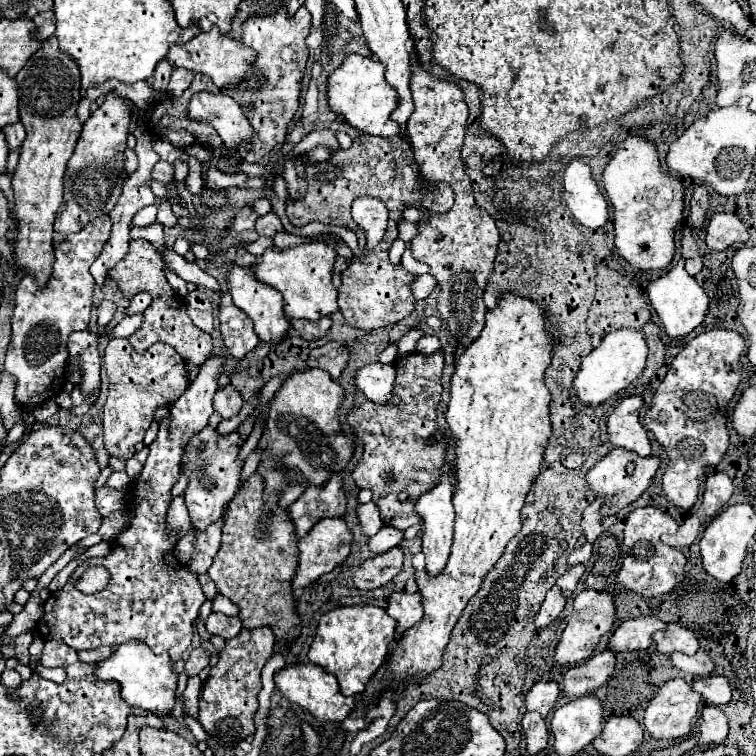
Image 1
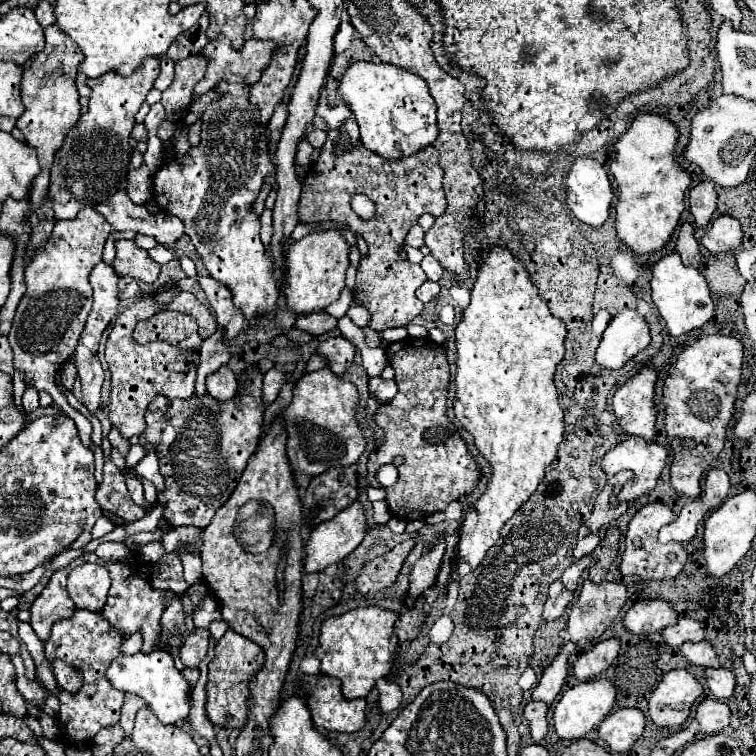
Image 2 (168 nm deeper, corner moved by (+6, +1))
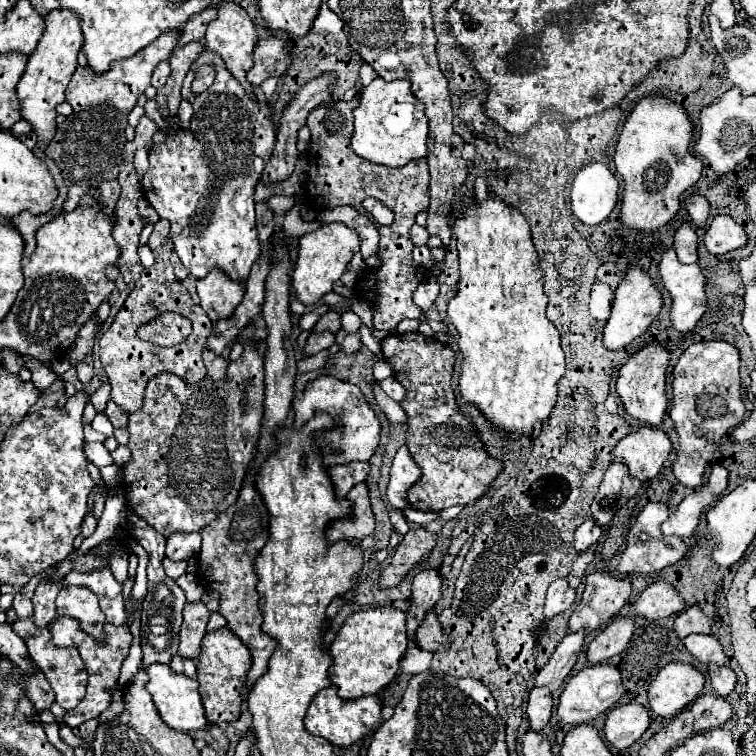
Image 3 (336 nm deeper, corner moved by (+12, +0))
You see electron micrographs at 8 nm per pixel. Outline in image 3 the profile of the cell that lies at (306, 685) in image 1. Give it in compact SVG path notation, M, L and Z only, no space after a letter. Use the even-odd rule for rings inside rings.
M328 686L328 688L320 690L314 696L314 700L310 702L304 726L306 726L306 730L310 734L322 736L328 742L332 742L334 746L346 748L350 744L354 744L358 738L372 732L374 726L382 724L380 710L382 710L382 704L380 704L380 700L376 696L362 696L362 698L356 698L356 700L342 700L336 694L336 686Z

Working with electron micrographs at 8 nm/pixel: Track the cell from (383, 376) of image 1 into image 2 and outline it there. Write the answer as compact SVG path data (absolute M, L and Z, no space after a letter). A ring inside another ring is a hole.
M372 377L370 379L370 393L376 397L376 401L386 403L398 393L398 387L396 387L396 381L386 381L382 377Z

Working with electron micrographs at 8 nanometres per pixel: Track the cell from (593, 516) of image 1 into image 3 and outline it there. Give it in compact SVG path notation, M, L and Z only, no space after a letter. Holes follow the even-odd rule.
M612 462L604 474L604 480L598 488L598 494L592 502L592 518L596 524L608 524L614 514L638 494L642 482L628 474L628 468L622 462Z

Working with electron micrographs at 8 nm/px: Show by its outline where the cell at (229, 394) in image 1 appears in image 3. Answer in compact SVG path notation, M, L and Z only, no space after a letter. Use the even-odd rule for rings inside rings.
M204 350L202 358L204 358L204 366L206 366L206 376L208 378L212 378L212 380L224 380L226 378L228 362L222 356L216 356L210 350Z

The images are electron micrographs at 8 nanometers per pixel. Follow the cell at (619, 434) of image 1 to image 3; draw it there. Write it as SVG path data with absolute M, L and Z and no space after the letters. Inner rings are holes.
M650 344L642 348L640 352L632 354L628 362L620 368L620 376L616 382L616 394L622 400L624 412L638 420L644 426L658 426L662 422L662 416L666 412L668 400L666 400L666 368L668 368L668 352L660 344Z

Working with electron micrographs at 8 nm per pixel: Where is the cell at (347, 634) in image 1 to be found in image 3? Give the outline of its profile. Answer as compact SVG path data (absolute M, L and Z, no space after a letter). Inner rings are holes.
M370 608L354 612L346 618L344 626L338 630L336 638L328 646L328 652L332 656L328 676L332 684L338 686L338 696L342 700L354 700L366 694L376 694L394 680L398 664L408 648L404 618L406 614L396 608Z

